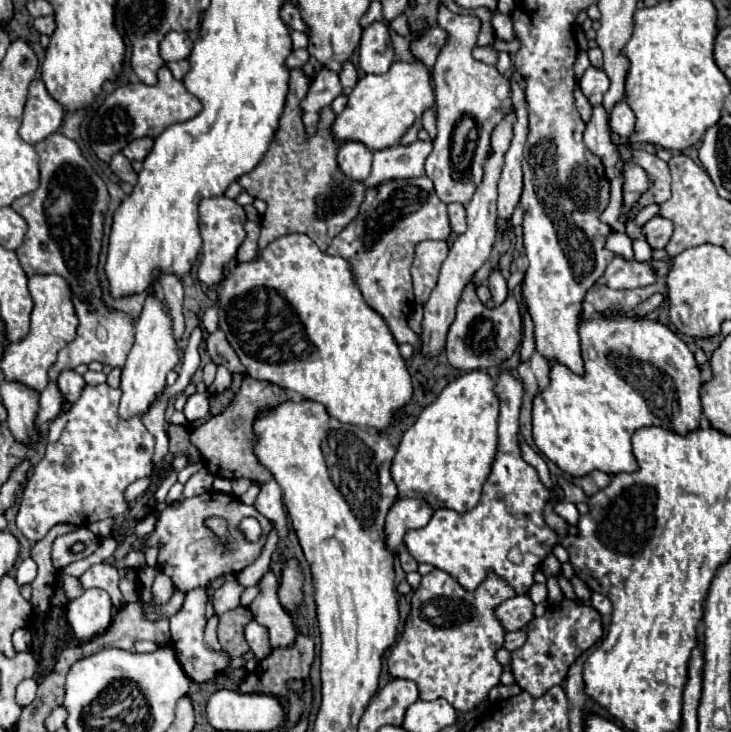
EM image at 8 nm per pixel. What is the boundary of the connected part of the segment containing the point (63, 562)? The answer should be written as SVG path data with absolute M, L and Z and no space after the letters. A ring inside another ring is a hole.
M79 526L63 536L57 536L53 540L53 552L51 552L53 566L61 570L75 560L91 556L97 550L97 546L99 538L87 526Z

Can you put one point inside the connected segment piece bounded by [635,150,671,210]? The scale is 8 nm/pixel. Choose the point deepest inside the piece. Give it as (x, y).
(660, 190)

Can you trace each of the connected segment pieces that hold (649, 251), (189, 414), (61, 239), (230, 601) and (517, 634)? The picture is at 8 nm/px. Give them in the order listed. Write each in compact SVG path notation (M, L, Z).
M635 240L633 252L635 252L637 262L651 262L651 258L653 258L653 248L645 240Z
M205 392L205 394L193 394L187 400L187 404L183 408L183 414L185 414L185 418L189 422L205 418L209 414L209 392Z
M55 132L37 142L35 150L39 154L41 184L25 200L21 196L11 204L11 208L19 216L23 216L29 226L23 244L15 252L27 276L57 274L67 280L75 314L79 318L77 338L59 352L59 358L49 372L49 386L41 392L39 412L35 418L35 428L39 430L45 422L51 422L61 414L61 394L55 386L59 372L65 368L75 368L79 364L89 364L93 360L109 364L113 368L123 368L135 340L135 324L127 312L107 308L101 296L97 264L103 238L103 220L109 206L109 192L103 180L81 156L79 146L61 132Z
M227 574L225 576L225 584L215 590L215 596L213 596L213 604L215 604L215 614L225 614L227 610L233 610L239 606L239 598L241 598L241 592L243 592L243 586L237 582L237 576L235 574Z
M525 630L507 632L507 634L505 634L505 648L507 648L509 652L513 652L513 650L521 648L521 646L525 644L525 640L527 640L527 632L525 632Z

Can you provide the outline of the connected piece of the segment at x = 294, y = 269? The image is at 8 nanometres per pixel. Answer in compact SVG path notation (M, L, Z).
M297 232L285 234L277 240L273 240L271 244L267 244L267 248L263 248L255 260L239 262L235 268L229 270L229 274L217 286L217 296L219 296L219 328L225 332L231 348L237 352L241 364L247 368L247 374L251 378L265 380L265 382L271 382L279 388L297 392L307 400L323 404L327 408L327 412L331 416L335 416L337 420L343 420L343 422L355 424L355 426L363 426L369 430L389 428L393 422L395 410L403 408L411 400L411 396L413 396L411 376L407 372L407 366L405 366L401 354L399 354L399 346L395 344L395 340L391 340L391 332L387 332L387 324L383 324L383 318L373 308L369 308L365 304L365 300L355 284L355 278L351 274L349 262L339 258L339 256L329 256L327 252L321 252L317 248L317 244L307 234L297 234Z

